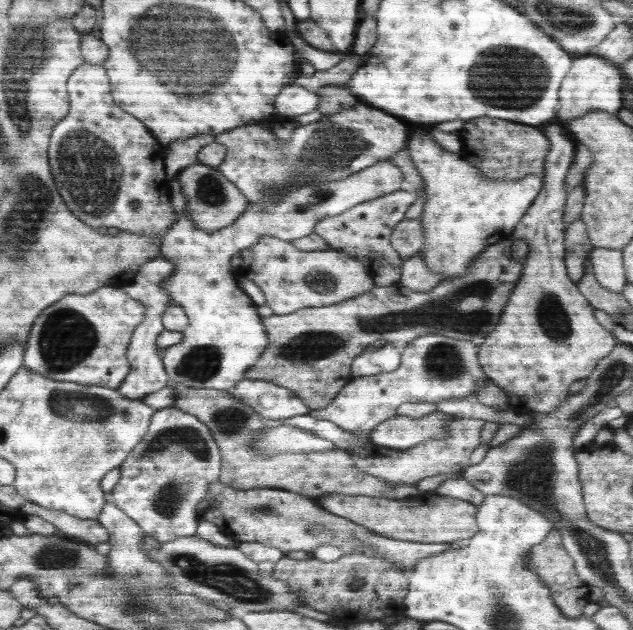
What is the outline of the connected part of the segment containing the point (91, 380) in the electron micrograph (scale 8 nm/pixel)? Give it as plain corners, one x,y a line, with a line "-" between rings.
104,286
90,293
67,295
56,304
49,305
37,317
26,343
24,367
34,369
36,373
42,373
56,381
102,385
116,390
132,371
128,358
129,344
146,315
146,305
129,297
121,287

